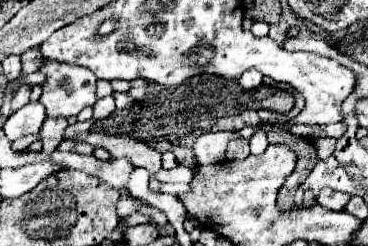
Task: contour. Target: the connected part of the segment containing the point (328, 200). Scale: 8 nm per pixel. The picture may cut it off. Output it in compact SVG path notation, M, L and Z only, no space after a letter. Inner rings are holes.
M323 188L317 196L317 204L323 208L329 208L329 210L343 210L343 206L345 206L345 202L349 202L349 198L351 196L345 192Z

